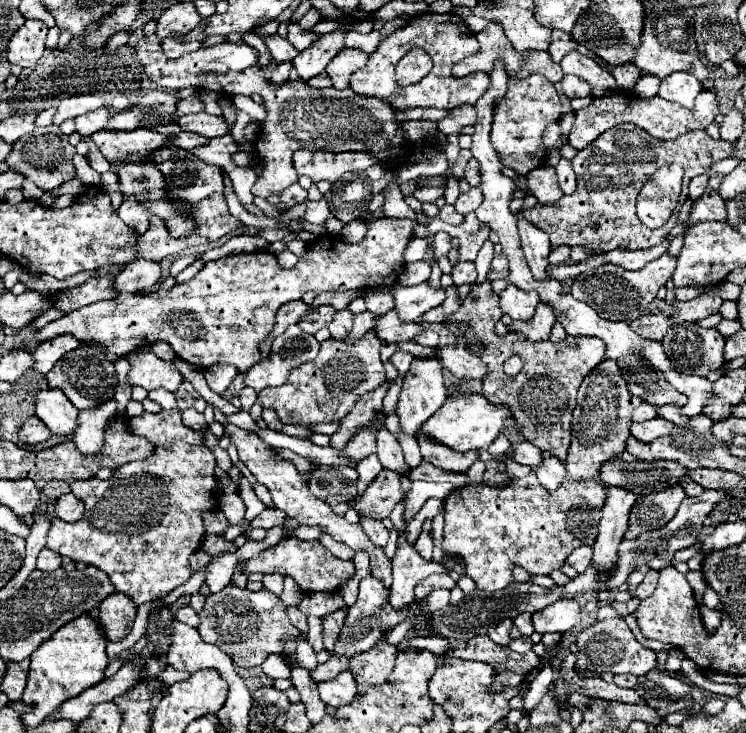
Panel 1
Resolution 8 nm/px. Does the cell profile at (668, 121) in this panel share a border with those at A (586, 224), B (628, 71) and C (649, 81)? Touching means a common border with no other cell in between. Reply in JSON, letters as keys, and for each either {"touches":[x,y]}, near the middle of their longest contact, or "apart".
{"A":{"touches":[644,130]},"B":{"touches":[625,92]},"C":{"touches":[644,98]}}

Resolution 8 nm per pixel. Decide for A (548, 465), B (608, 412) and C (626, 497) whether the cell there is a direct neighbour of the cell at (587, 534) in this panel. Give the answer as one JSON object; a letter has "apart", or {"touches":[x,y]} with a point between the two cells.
{"A":{"touches":[558,487]},"B":{"touches":[582,479]},"C":{"touches":[600,515]}}

